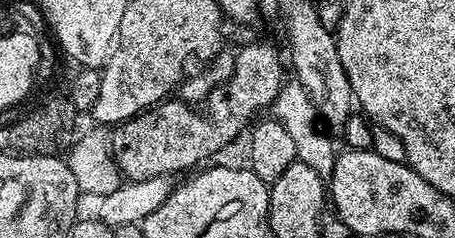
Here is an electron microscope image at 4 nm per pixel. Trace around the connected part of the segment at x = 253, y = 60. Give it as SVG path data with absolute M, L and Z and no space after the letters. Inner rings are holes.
M247 44L239 53L234 53L233 63L227 80L220 88L215 88L207 96L203 104L203 112L190 108L174 98L167 98L161 104L148 108L140 116L127 120L124 124L114 125L112 136L109 136L109 147L114 157L115 165L127 180L144 180L158 176L174 177L175 172L186 173L200 167L210 156L215 156L226 144L231 144L239 135L248 131L249 125L260 115L259 111L270 109L272 102L283 89L285 77L285 60L279 57L279 52L271 44Z

